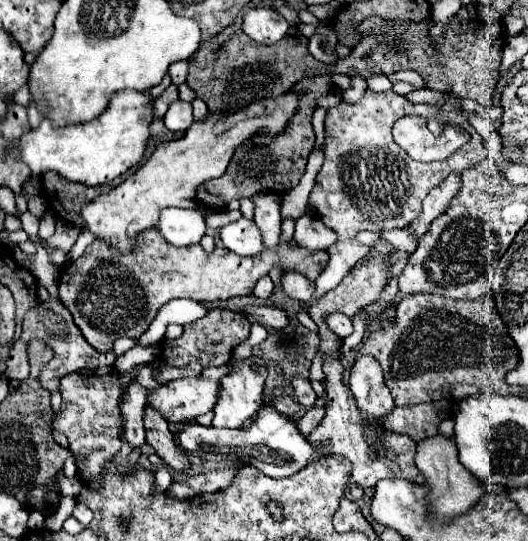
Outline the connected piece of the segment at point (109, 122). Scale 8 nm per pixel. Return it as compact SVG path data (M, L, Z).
M120 90L108 100L106 110L90 122L54 128L52 122L44 118L38 128L22 134L20 160L28 164L32 178L40 178L46 172L56 172L70 182L80 182L86 186L110 184L142 158L150 122L152 98L136 90Z

